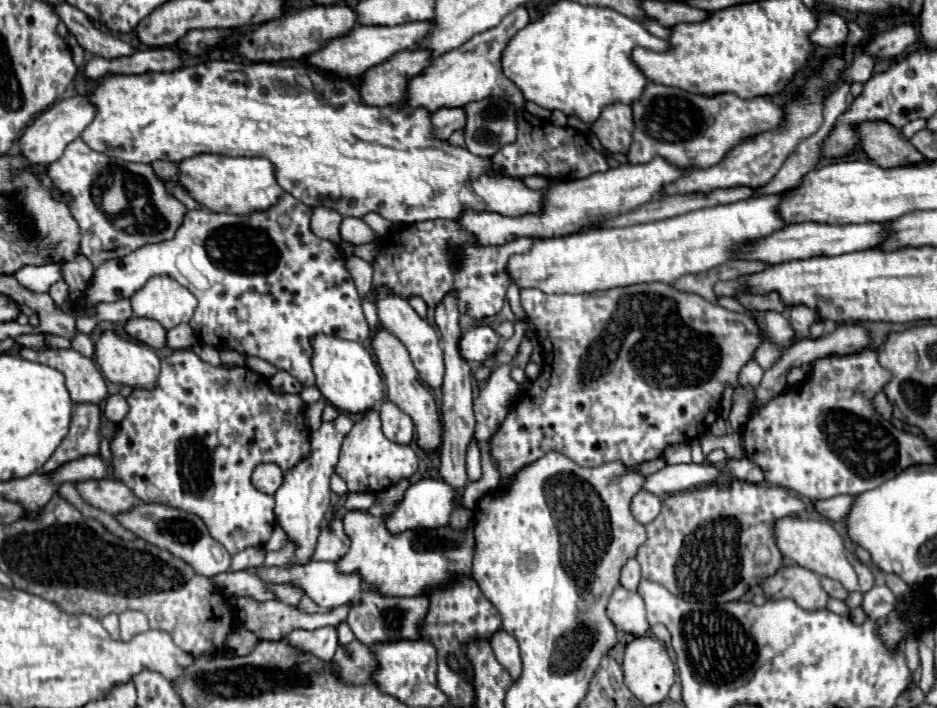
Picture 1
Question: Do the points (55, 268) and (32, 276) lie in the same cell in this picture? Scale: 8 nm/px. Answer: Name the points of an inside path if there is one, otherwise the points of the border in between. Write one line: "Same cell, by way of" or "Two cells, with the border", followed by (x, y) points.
Same cell, by way of (43, 274)

